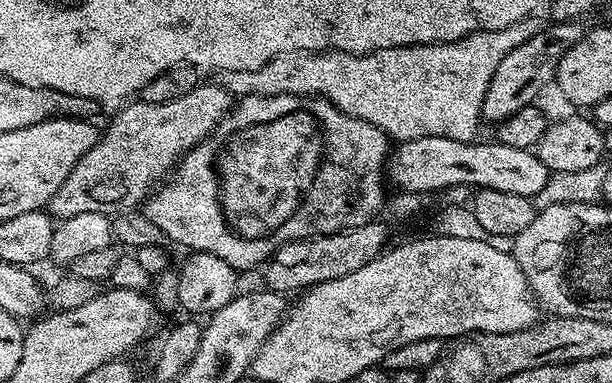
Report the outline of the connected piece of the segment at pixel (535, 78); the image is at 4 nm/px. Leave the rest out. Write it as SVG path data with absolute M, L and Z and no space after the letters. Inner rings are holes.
M558 21L542 27L538 33L531 35L527 43L519 43L515 51L510 51L499 63L495 76L491 78L491 87L487 87L487 95L483 97L481 116L486 122L500 123L515 111L523 111L523 107L534 104L537 96L545 88L554 84L559 59L567 55L567 51L587 31L581 21Z

